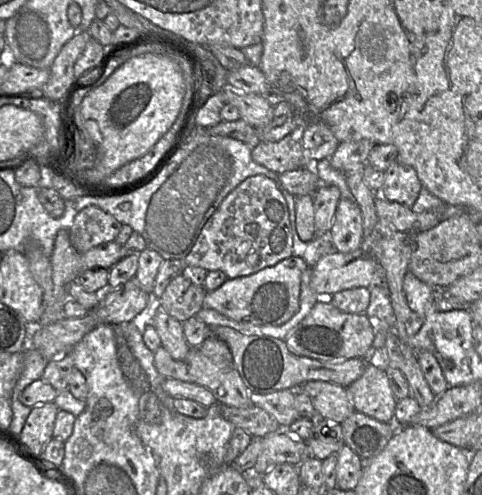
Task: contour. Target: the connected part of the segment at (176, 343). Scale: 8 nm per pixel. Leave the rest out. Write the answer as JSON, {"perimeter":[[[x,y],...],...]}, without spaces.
{"perimeter":[[[160,305],[155,312],[153,326],[160,337],[161,346],[174,360],[183,360],[190,346],[184,338],[182,323],[170,316]]]}

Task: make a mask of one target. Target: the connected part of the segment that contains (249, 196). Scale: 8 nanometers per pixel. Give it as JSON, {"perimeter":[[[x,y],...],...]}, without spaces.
{"perimeter":[[[255,175],[246,178],[226,196],[203,226],[184,262],[207,272],[220,270],[233,279],[274,266],[292,254],[293,236],[287,202],[274,180]]]}

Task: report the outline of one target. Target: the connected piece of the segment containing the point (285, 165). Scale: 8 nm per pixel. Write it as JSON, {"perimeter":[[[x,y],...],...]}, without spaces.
{"perimeter":[[[299,127],[279,141],[260,142],[252,148],[252,159],[277,174],[313,165],[301,144],[303,129]]]}

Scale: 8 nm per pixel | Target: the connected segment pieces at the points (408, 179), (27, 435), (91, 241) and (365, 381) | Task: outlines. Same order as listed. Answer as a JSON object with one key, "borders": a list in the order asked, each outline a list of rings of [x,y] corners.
{"borders":[[[[395,161],[384,171],[384,183],[379,194],[387,201],[410,208],[421,187],[416,171],[409,165]]],[[[47,402],[31,408],[24,427],[17,435],[28,451],[41,455],[46,444],[53,438],[53,429],[59,408]]],[[[97,206],[81,210],[69,229],[70,242],[80,253],[100,244],[115,241],[123,224]]],[[[367,363],[363,374],[346,388],[355,411],[381,422],[394,419],[397,401],[391,391],[386,373]]]]}

